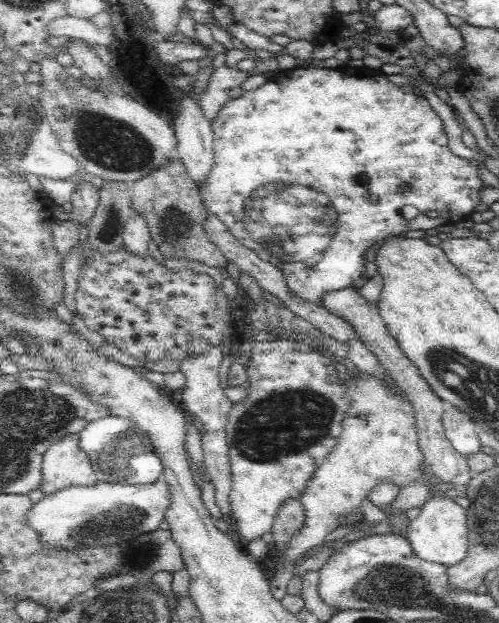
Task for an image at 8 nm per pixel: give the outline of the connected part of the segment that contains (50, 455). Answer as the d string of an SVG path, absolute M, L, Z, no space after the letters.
M79 434L66 435L53 443L43 455L39 491L52 495L70 486L93 486L100 481L90 459L81 451Z

